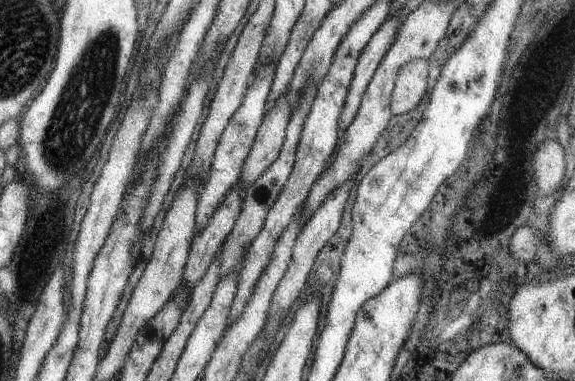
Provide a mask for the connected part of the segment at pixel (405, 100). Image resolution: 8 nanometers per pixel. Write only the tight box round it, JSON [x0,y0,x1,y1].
[390,59,431,116]

